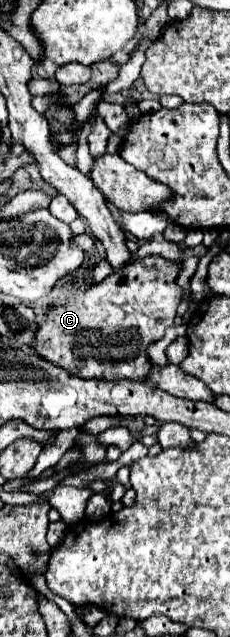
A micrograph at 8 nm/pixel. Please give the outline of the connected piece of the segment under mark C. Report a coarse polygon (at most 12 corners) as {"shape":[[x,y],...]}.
{"shape":[[130,261],[54,299],[30,347],[80,379],[144,381],[180,263]]}

